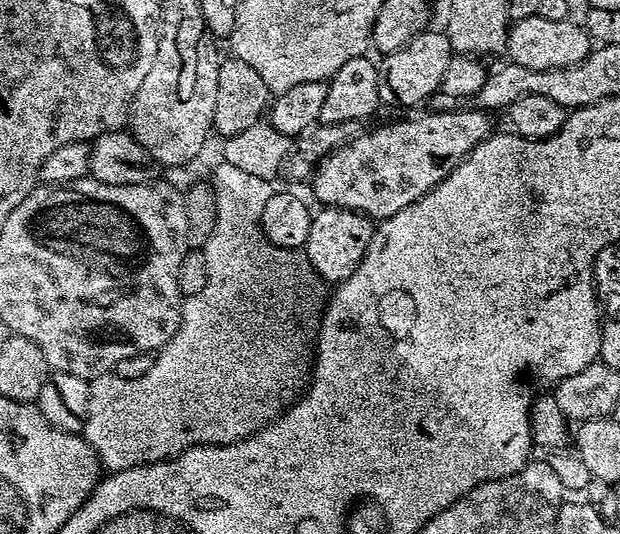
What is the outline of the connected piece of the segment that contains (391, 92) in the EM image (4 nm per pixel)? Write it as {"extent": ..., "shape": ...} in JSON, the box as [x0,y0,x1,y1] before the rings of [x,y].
{"extent":[378,32,453,105],"shape":[[[421,32],[413,39],[409,39],[409,43],[397,47],[392,53],[382,54],[378,62],[380,102],[392,101],[395,105],[415,105],[419,101],[419,93],[424,99],[430,99],[440,92],[445,79],[443,69],[449,67],[453,50],[446,32],[431,32]]]}

